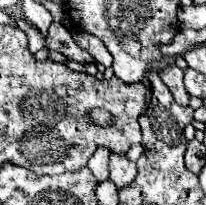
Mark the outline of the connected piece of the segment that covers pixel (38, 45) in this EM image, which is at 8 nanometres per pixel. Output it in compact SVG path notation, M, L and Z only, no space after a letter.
M16 18L16 26L28 36L28 50L30 52L38 52L38 50L42 50L44 46L46 46L46 40L44 40L44 36L30 24L30 22L26 22L26 20L22 20L22 18Z

